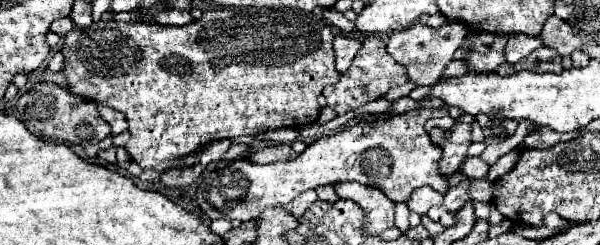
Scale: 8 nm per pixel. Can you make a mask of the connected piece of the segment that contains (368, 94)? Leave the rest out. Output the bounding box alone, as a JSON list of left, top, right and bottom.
[322,34,408,114]

